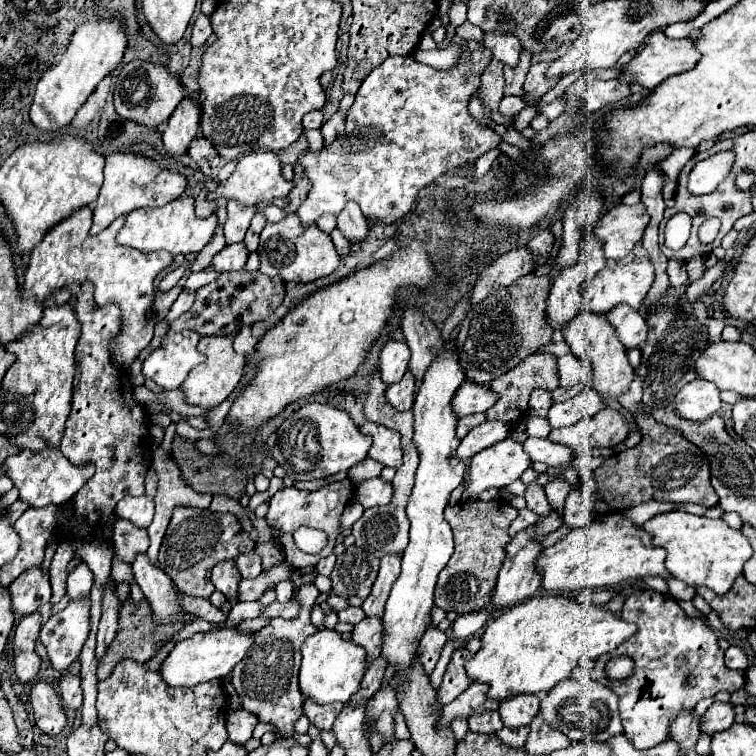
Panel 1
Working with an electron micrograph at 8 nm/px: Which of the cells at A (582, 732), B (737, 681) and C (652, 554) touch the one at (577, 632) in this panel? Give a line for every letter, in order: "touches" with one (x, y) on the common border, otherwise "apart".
A: touches (555, 685)
B: touches (626, 638)
C: touches (556, 596)

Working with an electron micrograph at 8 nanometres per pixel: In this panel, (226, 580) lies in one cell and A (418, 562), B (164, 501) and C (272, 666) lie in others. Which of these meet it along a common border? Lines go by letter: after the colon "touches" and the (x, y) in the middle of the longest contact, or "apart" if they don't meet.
A: apart
B: apart
C: apart

